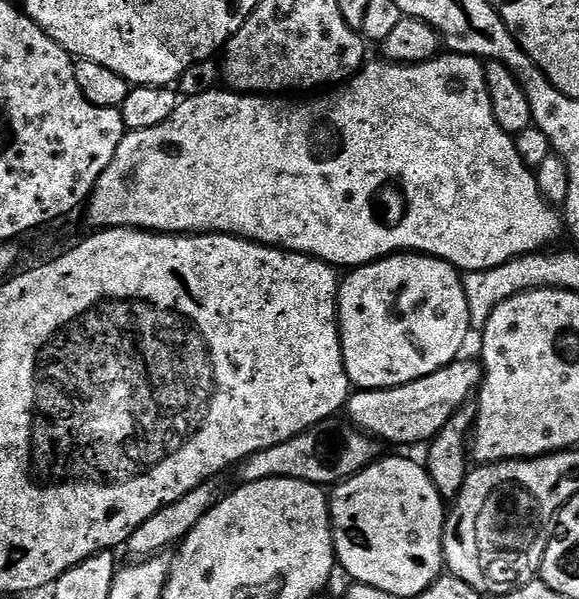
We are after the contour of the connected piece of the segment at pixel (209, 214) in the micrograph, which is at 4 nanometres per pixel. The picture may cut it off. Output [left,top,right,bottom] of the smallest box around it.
[86,54,562,273]

